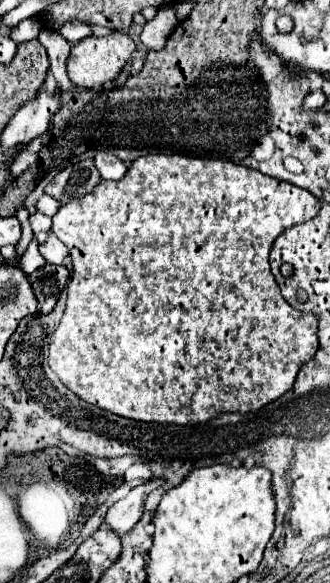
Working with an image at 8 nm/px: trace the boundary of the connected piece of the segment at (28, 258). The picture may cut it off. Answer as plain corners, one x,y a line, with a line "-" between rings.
32,238
32,242
28,244
26,252
22,254
22,258
20,258
18,266
20,266
26,274
32,274
32,272
36,272
40,266
44,266
44,264
46,264
46,262
44,262
42,254
38,252
38,240
36,240
36,238

